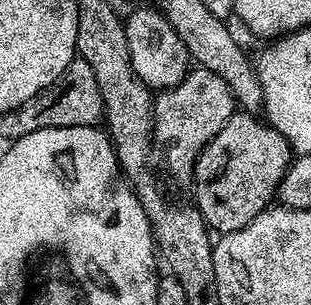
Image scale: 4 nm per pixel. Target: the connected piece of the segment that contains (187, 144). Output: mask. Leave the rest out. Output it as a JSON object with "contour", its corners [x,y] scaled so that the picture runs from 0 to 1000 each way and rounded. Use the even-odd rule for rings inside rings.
{"contour":[[[611,226],[576,279],[527,292],[495,318],[492,459],[514,515],[518,505],[531,515],[531,544],[563,593],[605,600],[617,587],[621,544],[653,485],[752,370],[743,289],[675,230]]]}

